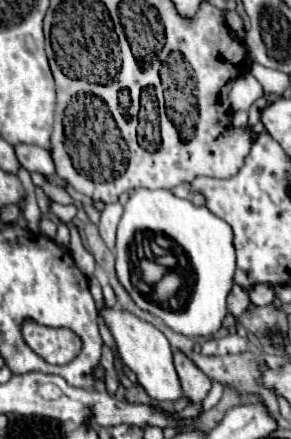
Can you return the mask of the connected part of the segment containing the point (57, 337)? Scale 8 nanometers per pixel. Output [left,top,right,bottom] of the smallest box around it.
[20,319,82,365]

